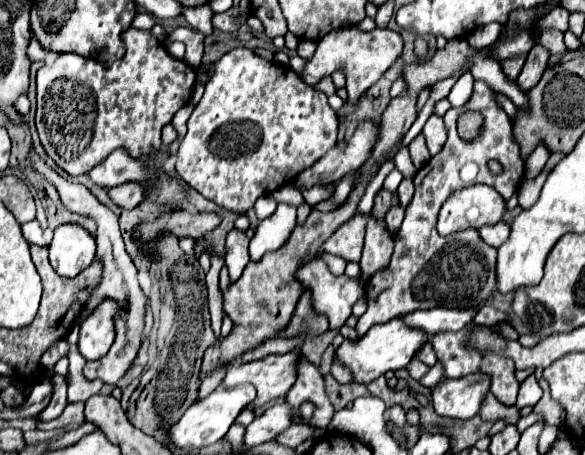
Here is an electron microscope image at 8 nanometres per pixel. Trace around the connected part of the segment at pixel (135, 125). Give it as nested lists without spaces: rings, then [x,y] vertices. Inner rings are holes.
[[[130,28],[124,32],[124,46],[126,46],[126,54],[124,54],[124,60],[116,60],[110,68],[104,68],[102,64],[98,64],[94,58],[82,58],[78,54],[60,54],[52,66],[50,64],[44,64],[38,74],[36,74],[36,130],[38,130],[38,136],[40,136],[40,142],[46,150],[46,154],[62,168],[66,170],[70,176],[80,176],[80,174],[86,174],[90,172],[92,166],[100,164],[100,160],[104,160],[110,152],[114,152],[116,148],[124,148],[134,160],[148,160],[152,158],[152,154],[156,154],[160,148],[162,148],[162,140],[160,140],[160,132],[166,124],[172,122],[172,116],[184,106],[188,104],[190,96],[192,96],[192,88],[196,84],[196,68],[192,68],[188,62],[186,62],[186,70],[184,70],[184,60],[178,60],[174,56],[170,56],[164,48],[164,44],[160,40],[156,40],[156,36],[150,32],[150,30],[136,30],[136,28]]]

